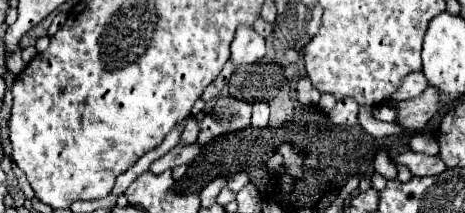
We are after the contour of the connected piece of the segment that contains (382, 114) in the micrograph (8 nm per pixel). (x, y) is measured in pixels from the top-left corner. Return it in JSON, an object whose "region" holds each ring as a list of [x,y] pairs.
{"region":[[[390,104],[390,106],[374,108],[372,114],[374,114],[374,118],[378,118],[378,120],[388,120],[388,122],[392,122],[392,120],[398,116],[398,110],[396,110],[394,104]]]}

